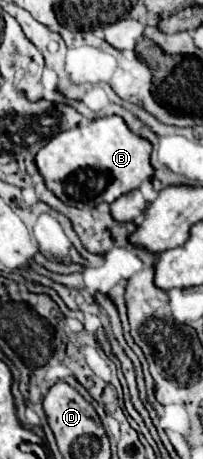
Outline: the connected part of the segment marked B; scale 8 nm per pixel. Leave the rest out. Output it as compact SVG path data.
M112 115L93 121L82 117L80 124L50 139L34 159L46 187L62 203L78 209L96 207L102 201L112 203L152 177L152 145L134 135L120 117Z

